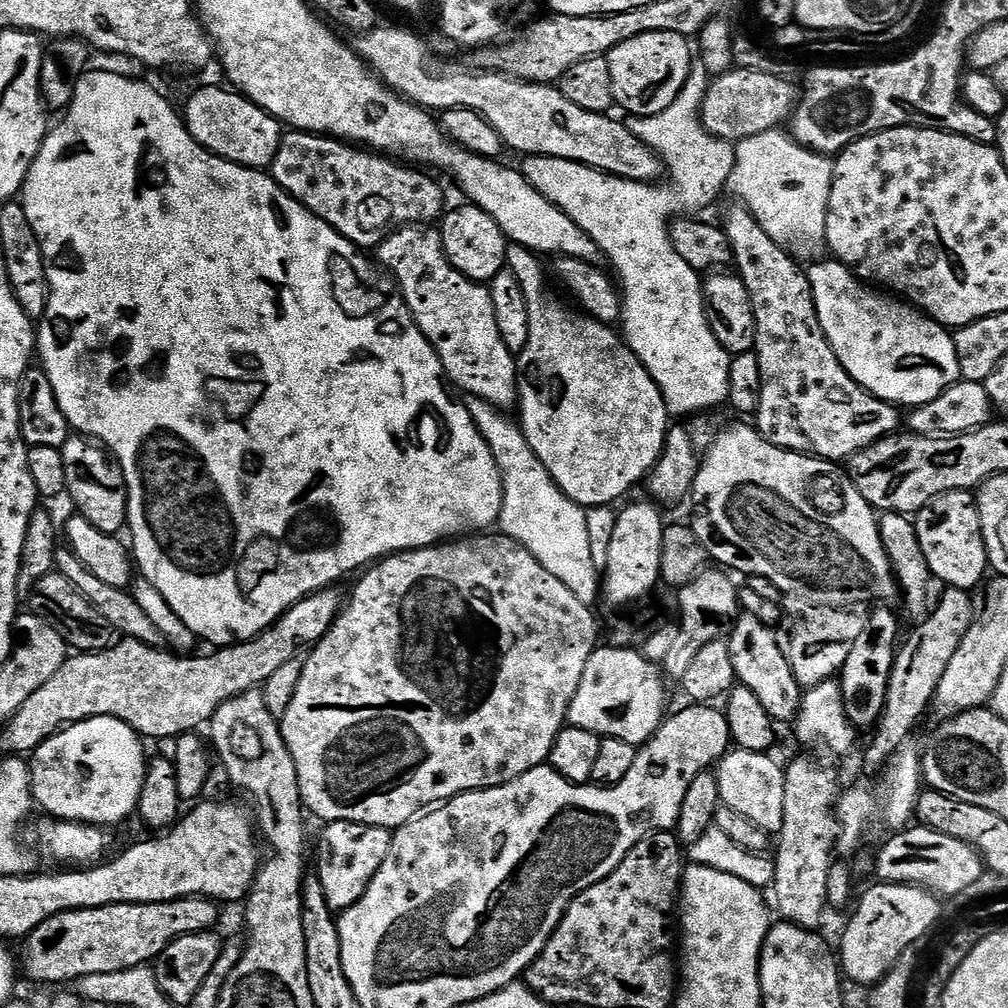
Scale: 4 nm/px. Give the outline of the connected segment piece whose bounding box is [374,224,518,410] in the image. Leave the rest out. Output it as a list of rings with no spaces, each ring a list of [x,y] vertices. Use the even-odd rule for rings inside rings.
[[[410,224],[397,228],[380,243],[374,255],[392,271],[392,276],[400,287],[397,288],[399,295],[408,303],[408,308],[412,311],[416,325],[422,330],[426,343],[438,354],[445,377],[451,383],[453,380],[461,388],[461,393],[482,398],[501,410],[515,409],[518,404],[517,357],[510,350],[506,350],[506,342],[502,342],[502,334],[498,334],[498,326],[494,322],[494,302],[487,287],[463,276],[446,258],[439,227]]]

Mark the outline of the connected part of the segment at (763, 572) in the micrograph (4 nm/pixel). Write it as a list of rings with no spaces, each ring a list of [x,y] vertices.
[[[736,424],[733,428],[724,428],[720,433],[717,434],[716,437],[712,440],[712,445],[709,446],[708,449],[703,449],[702,459],[700,462],[700,469],[698,470],[698,474],[694,478],[694,486],[692,487],[692,494],[690,497],[690,505],[692,504],[692,517],[690,517],[690,523],[692,529],[694,530],[694,534],[698,534],[698,542],[702,542],[702,546],[708,551],[709,557],[713,561],[717,560],[717,565],[723,566],[725,569],[731,570],[733,573],[736,572],[745,572],[745,577],[751,576],[761,576],[762,578],[766,578],[769,582],[773,583],[774,586],[778,588],[780,593],[787,594],[788,592],[792,595],[792,598],[803,598],[805,601],[814,603],[814,604],[824,604],[828,608],[839,608],[841,610],[847,609],[849,606],[860,606],[856,604],[872,604],[875,605],[877,602],[892,602],[888,600],[897,599],[898,596],[898,585],[896,583],[896,576],[892,572],[892,564],[888,560],[888,555],[886,554],[886,550],[882,546],[882,538],[880,537],[880,525],[878,523],[877,513],[868,505],[866,502],[866,498],[862,498],[862,494],[858,494],[858,490],[852,485],[852,480],[849,478],[847,471],[839,463],[830,461],[830,460],[819,460],[817,456],[805,456],[802,452],[791,452],[790,450],[786,450],[785,448],[779,448],[778,446],[774,446],[770,441],[765,440],[763,436],[760,435],[759,432],[756,431],[755,427],[749,426],[748,428],[744,424]]]

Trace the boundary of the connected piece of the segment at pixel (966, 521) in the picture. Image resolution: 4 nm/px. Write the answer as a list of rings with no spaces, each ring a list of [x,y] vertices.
[[[971,491],[938,494],[921,512],[915,513],[914,523],[922,554],[930,562],[930,570],[949,588],[972,590],[989,571],[988,551],[984,545],[980,511]]]

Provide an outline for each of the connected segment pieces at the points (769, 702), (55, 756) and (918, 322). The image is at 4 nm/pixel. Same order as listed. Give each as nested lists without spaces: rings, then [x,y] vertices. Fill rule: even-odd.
[[[745,613],[741,615],[729,631],[727,642],[731,661],[734,662],[737,681],[758,697],[758,702],[766,709],[766,714],[777,722],[795,721],[803,700],[803,689],[794,678],[790,664],[780,648],[781,641],[769,625]]]
[[[95,716],[89,720],[80,720],[77,724],[70,724],[54,733],[46,742],[42,742],[30,756],[32,770],[32,798],[37,805],[45,808],[49,817],[57,820],[74,820],[81,824],[94,824],[97,826],[109,826],[108,824],[120,824],[128,815],[135,813],[140,806],[140,794],[145,772],[148,769],[149,757],[144,756],[144,744],[140,733],[135,732],[126,722],[109,716]]]
[[[835,258],[813,263],[807,269],[807,274],[808,281],[812,284],[816,313],[822,322],[828,345],[834,350],[838,362],[848,371],[850,378],[854,378],[854,382],[862,385],[867,392],[874,394],[879,400],[885,400],[887,404],[919,406],[934,402],[934,398],[938,398],[951,384],[960,380],[953,333],[943,324],[931,320],[919,308],[903,299],[885,294],[857,280],[852,271]]]

